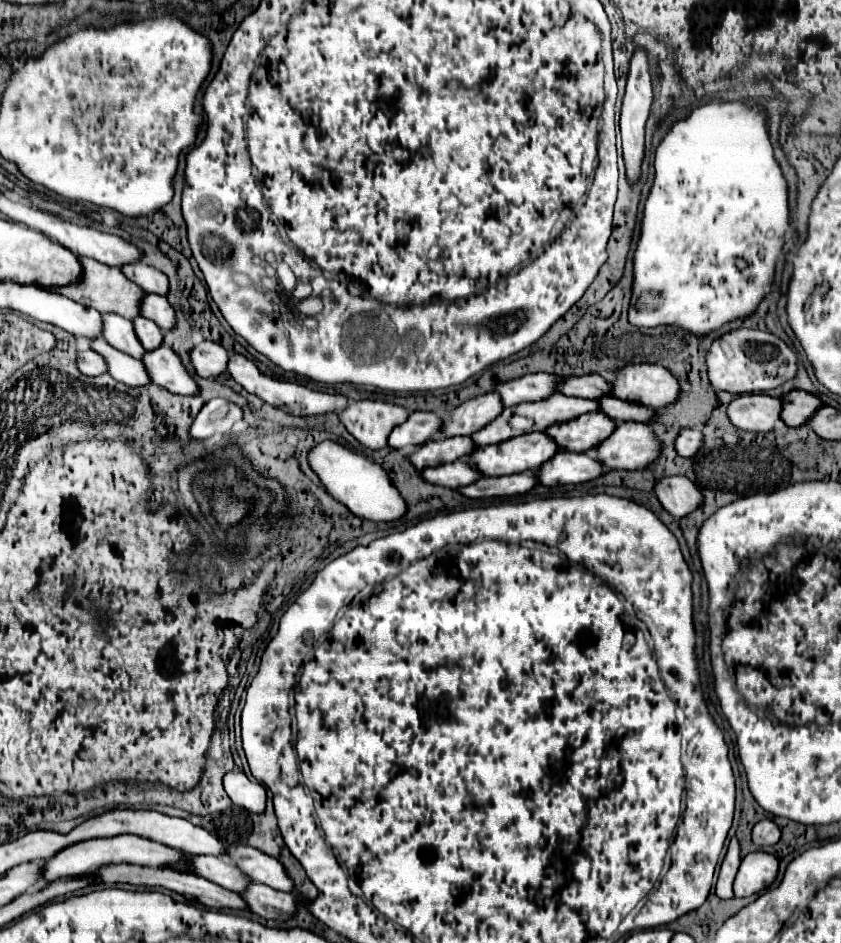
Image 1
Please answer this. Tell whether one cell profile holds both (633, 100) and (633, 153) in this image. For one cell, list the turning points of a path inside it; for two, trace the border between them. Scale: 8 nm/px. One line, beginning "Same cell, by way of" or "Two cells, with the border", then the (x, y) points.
Same cell, by way of (627, 127)

